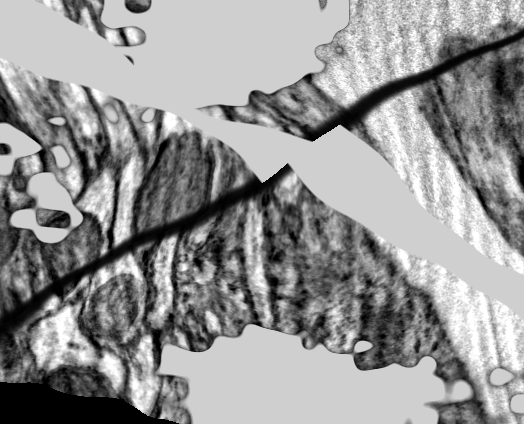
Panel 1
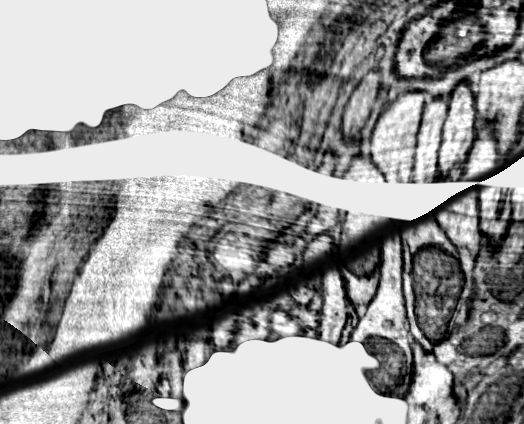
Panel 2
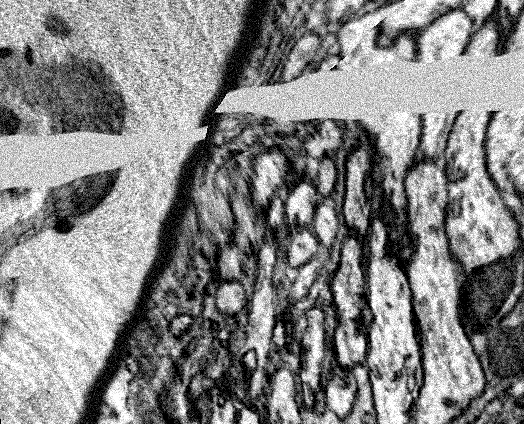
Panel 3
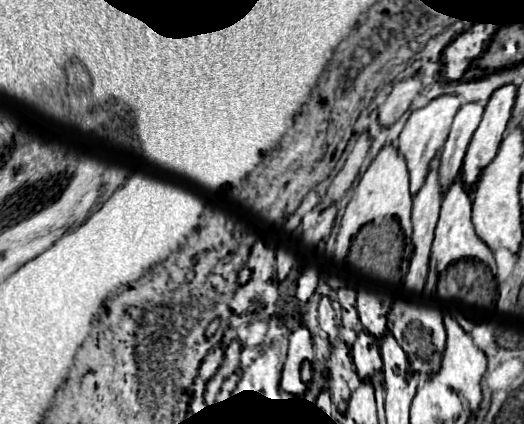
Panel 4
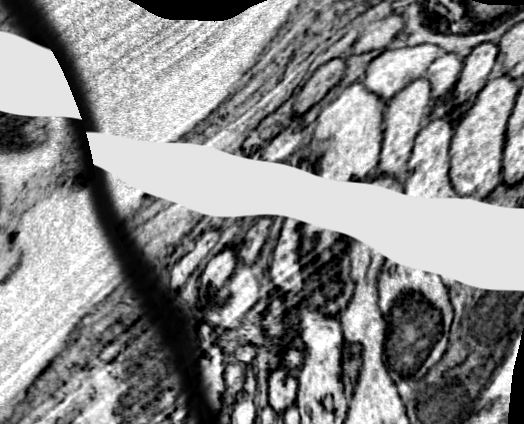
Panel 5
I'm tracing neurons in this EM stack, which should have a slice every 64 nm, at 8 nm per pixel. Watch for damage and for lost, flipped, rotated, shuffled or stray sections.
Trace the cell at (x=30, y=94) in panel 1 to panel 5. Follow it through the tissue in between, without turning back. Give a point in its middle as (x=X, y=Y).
(x=523, y=46)

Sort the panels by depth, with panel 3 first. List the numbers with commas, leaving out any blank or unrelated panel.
3, 5, 4, 2, 1

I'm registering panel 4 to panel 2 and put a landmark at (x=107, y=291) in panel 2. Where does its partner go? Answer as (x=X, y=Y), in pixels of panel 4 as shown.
(x=141, y=218)

